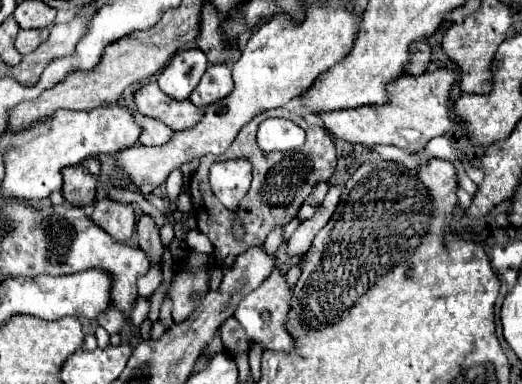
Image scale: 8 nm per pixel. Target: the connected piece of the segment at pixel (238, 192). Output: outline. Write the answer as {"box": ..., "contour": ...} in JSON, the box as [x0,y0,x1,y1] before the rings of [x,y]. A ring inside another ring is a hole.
{"box":[210,158,252,210],"contour":[[[246,158],[214,162],[210,166],[210,188],[228,210],[236,210],[250,188],[250,180],[252,164]]]}

